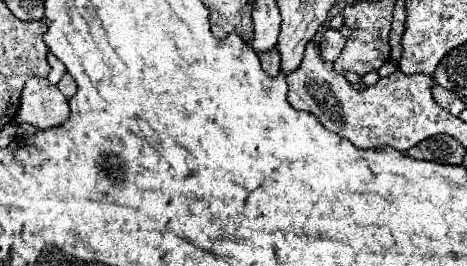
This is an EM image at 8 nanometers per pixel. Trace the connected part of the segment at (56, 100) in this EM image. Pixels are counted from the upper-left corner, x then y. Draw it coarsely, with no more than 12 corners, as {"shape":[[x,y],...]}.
{"shape":[[46,77],[22,89],[16,123],[62,125],[68,101]]}

